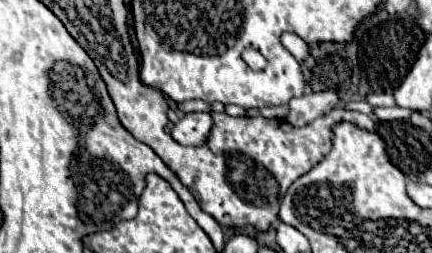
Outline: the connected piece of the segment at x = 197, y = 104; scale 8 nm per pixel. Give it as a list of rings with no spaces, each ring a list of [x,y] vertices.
[[[188,100],[188,102],[180,102],[178,108],[182,112],[210,112],[210,104],[204,100]]]

